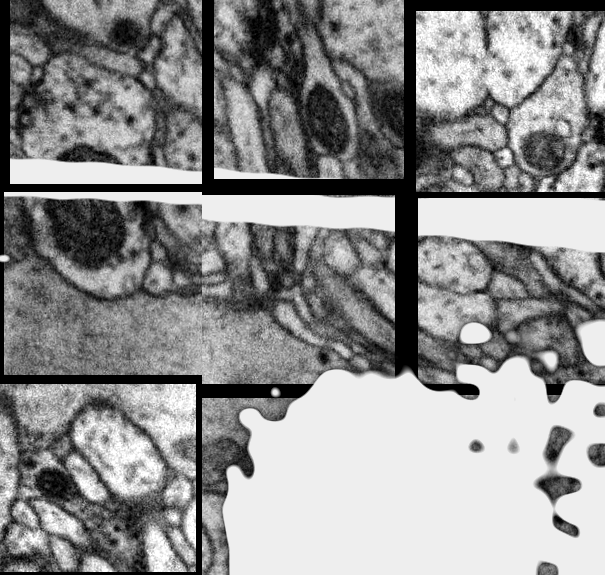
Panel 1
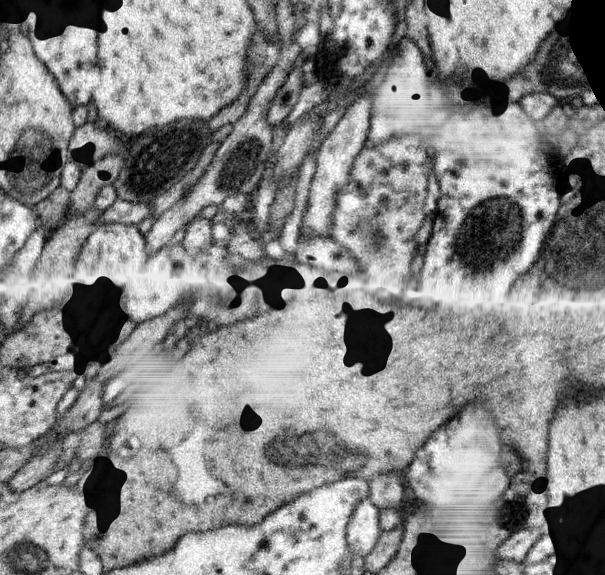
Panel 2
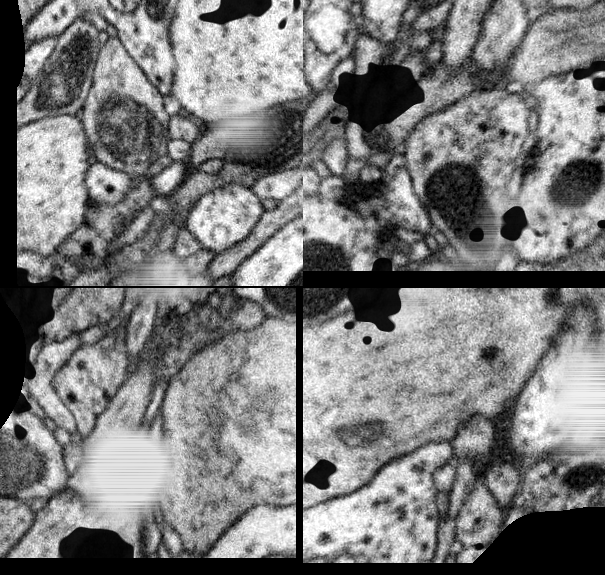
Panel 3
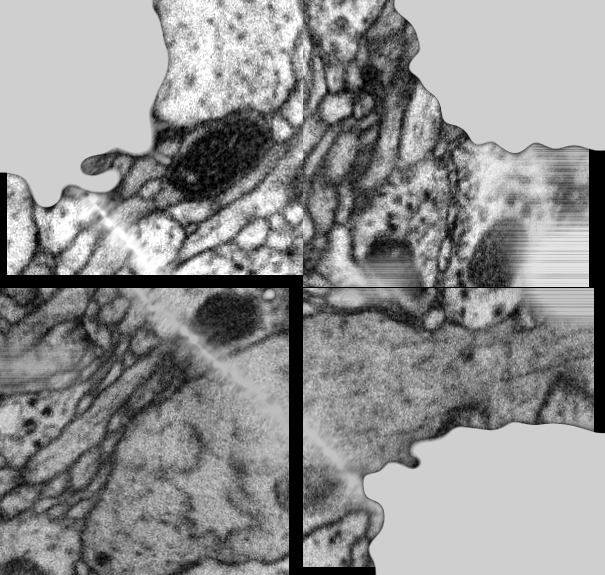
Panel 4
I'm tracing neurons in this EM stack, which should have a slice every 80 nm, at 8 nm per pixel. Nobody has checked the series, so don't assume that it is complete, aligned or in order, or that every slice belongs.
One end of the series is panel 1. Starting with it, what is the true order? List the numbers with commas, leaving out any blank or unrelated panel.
1, 2, 4, 3

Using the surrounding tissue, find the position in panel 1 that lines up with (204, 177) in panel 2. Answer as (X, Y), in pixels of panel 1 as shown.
(360, 134)

